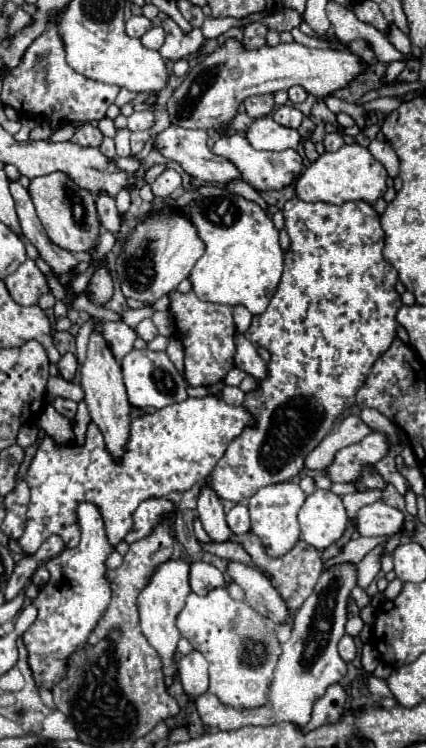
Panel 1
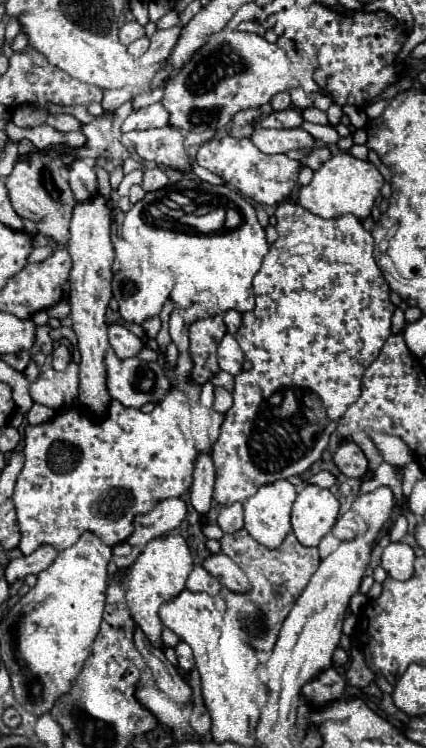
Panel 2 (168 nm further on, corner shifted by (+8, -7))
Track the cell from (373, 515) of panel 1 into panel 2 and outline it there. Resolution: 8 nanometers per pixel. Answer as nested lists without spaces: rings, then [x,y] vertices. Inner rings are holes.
[[[346,511],[342,517],[338,517],[334,529],[332,529],[332,535],[340,541],[344,539],[354,539],[358,533],[358,527],[356,527],[356,515],[352,511]]]

